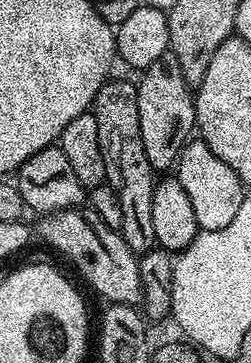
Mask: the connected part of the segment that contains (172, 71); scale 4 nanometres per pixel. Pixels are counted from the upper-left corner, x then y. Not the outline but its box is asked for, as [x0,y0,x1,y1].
[136,55,196,170]

